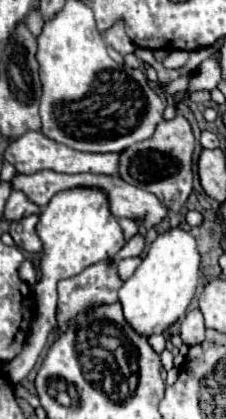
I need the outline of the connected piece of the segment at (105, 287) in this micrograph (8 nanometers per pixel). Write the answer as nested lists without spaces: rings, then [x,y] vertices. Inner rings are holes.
[[[100,261],[80,275],[58,283],[58,331],[66,329],[68,319],[86,311],[88,307],[114,303],[122,281],[116,273],[114,261]]]

